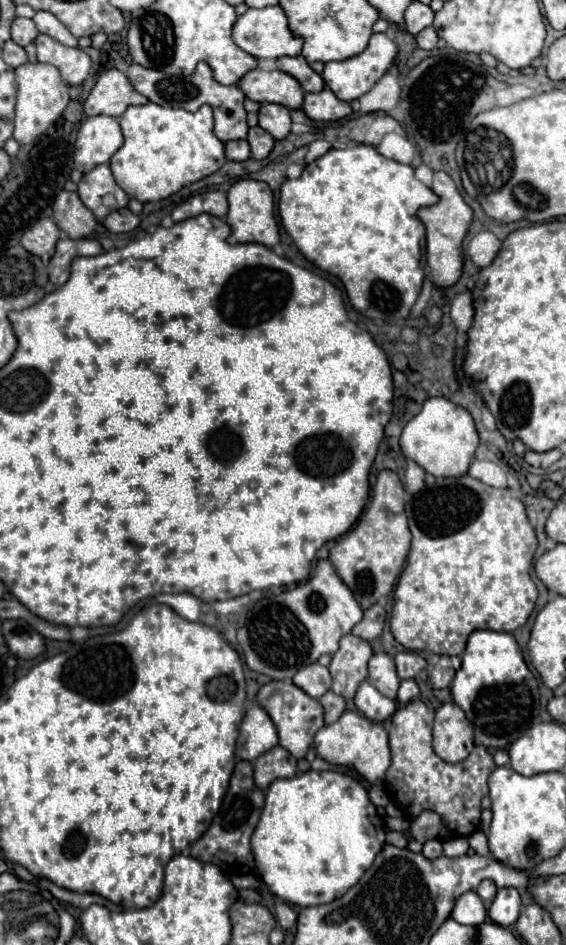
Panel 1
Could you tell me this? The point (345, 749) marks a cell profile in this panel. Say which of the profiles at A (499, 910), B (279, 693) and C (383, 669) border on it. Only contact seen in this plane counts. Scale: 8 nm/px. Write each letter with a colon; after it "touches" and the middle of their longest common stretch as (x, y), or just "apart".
A: apart
B: touches (315, 735)
C: apart

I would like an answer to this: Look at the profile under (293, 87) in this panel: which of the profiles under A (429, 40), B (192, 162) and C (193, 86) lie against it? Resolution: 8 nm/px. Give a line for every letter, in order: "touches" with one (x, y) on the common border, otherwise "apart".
A: apart
B: apart
C: touches (242, 91)

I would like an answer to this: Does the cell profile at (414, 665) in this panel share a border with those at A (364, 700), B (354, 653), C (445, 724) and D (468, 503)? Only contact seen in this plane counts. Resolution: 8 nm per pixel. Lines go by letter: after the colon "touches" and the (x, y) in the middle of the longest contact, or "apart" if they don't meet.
A: apart
B: apart
C: apart
D: touches (413, 650)

